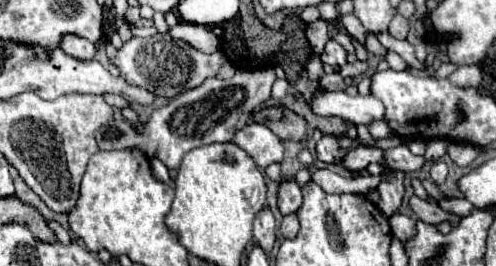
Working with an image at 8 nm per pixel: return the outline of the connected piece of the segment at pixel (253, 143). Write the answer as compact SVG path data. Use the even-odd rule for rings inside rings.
M251 123L245 125L241 131L235 133L233 143L237 143L241 149L245 149L253 161L259 167L269 167L271 163L281 163L283 161L283 141L265 125L261 123Z

